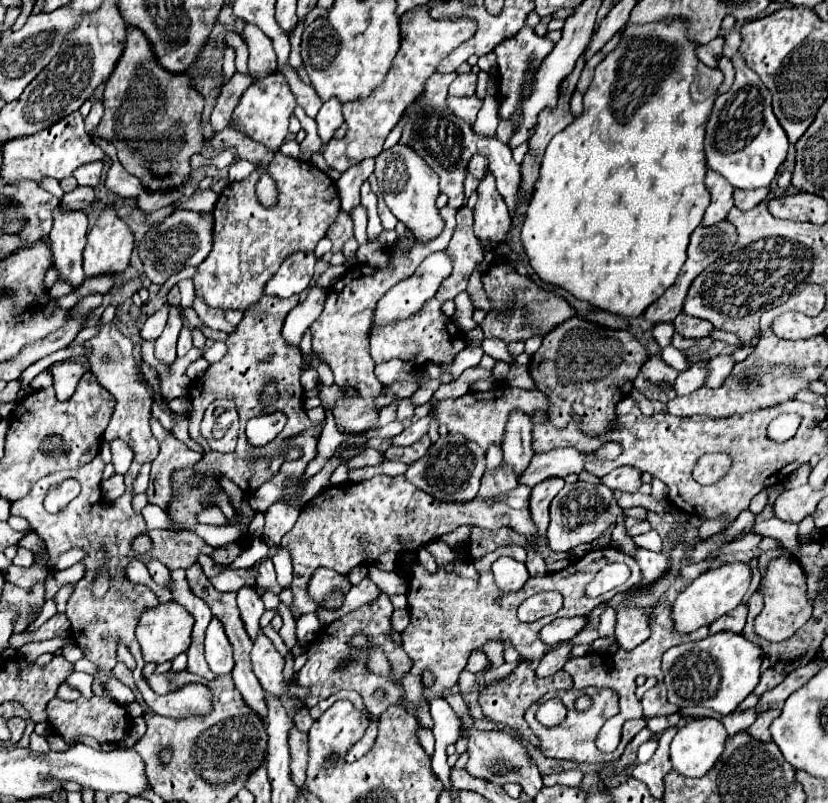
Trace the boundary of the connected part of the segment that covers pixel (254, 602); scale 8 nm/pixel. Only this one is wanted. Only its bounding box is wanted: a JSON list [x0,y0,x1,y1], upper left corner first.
[238,587,264,641]

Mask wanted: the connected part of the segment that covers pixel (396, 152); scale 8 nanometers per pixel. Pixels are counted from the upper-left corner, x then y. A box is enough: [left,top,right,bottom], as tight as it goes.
[374,143,444,243]

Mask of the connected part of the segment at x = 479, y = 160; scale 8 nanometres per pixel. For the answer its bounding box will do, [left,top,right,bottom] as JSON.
[468,155,488,179]

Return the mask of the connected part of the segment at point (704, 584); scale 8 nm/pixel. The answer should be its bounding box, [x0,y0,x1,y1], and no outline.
[670,563,752,635]

